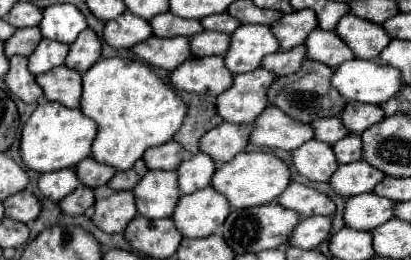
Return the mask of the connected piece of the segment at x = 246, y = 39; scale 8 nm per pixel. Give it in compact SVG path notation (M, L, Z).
M241 25L231 35L231 47L225 53L225 65L233 75L255 71L261 67L261 59L265 55L277 53L279 49L279 41L271 33L269 25Z

